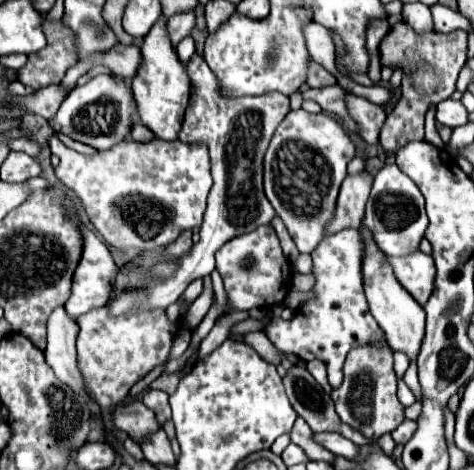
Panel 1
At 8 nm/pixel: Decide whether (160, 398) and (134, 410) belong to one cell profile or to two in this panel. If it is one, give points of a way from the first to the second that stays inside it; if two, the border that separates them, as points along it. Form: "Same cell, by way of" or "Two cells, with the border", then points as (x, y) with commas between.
Two cells, with the border (142, 401), (147, 407), (149, 407), (149, 409), (151, 409), (151, 411), (153, 411), (153, 413), (155, 413), (157, 421), (160, 423), (161, 427)

